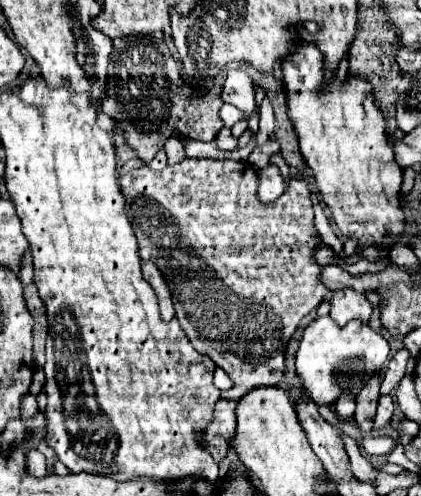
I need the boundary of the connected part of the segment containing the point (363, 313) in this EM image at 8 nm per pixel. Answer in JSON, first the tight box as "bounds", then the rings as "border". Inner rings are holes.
{"bounds":[329,289,373,327],"border":[[[341,289],[331,295],[331,313],[329,315],[339,327],[345,327],[347,321],[351,319],[361,319],[363,323],[367,323],[371,313],[373,313],[373,307],[367,301],[367,297],[359,295],[353,289]]]}

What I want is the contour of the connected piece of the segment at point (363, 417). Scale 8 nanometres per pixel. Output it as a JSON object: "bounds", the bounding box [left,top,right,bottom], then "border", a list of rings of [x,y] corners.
{"bounds":[355,379,379,431],"border":[[[379,379],[375,383],[369,383],[363,387],[363,391],[357,395],[357,409],[355,409],[355,423],[361,431],[371,431],[373,429],[373,419],[377,411],[377,401],[379,401]]]}

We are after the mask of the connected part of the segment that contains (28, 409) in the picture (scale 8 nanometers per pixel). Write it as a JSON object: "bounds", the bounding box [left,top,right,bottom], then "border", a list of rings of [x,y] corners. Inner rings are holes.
{"bounds":[21,395,39,419],"border":[[[27,395],[27,399],[23,399],[23,407],[21,407],[21,417],[25,419],[33,419],[39,413],[39,405],[37,399],[33,395]]]}

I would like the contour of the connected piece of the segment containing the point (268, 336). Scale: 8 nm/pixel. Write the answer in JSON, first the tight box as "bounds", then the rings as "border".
{"bounds":[123,157,331,397],"border":[[[191,157],[163,171],[141,167],[123,177],[125,199],[145,199],[145,205],[125,205],[139,241],[141,259],[153,261],[163,273],[171,289],[175,317],[191,345],[225,369],[241,397],[247,387],[255,389],[283,381],[287,341],[297,329],[297,323],[331,293],[321,283],[325,265],[315,261],[321,235],[313,223],[313,201],[307,183],[291,177],[285,193],[267,205],[257,199],[257,183],[257,171],[247,161]]]}

